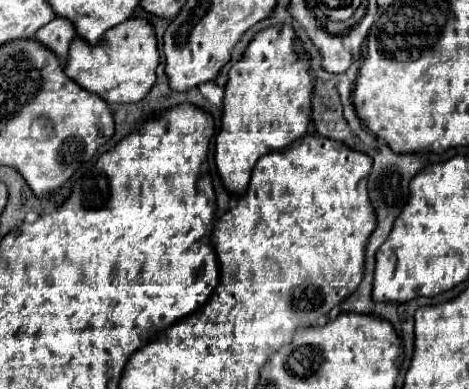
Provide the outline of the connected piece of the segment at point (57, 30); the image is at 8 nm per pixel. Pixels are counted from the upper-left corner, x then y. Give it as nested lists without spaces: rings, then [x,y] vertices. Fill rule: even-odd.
[[[56,17],[50,23],[46,23],[42,29],[36,31],[36,41],[44,43],[48,49],[52,49],[62,63],[66,63],[68,59],[68,47],[70,41],[74,39],[76,29],[72,27],[70,21],[66,21],[64,17]]]

